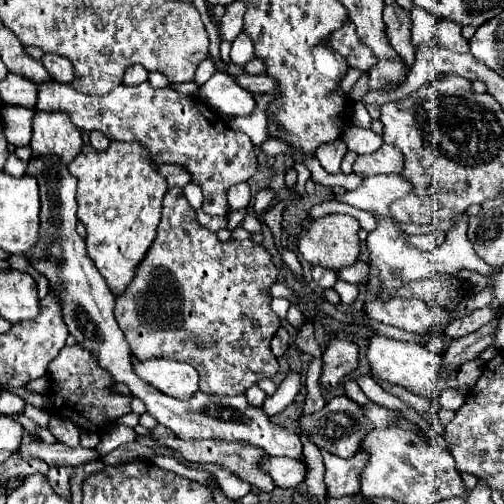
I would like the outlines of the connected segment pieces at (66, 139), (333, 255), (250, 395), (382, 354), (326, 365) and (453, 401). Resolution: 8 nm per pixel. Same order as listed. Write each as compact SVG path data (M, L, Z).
M35 112L33 116L33 140L29 144L33 148L35 156L43 156L43 154L59 154L61 160L65 164L69 164L83 146L83 132L79 132L79 128L75 128L75 124L71 124L71 116L63 116L63 112Z
M327 214L323 218L313 220L309 230L299 238L299 252L309 264L317 264L323 268L339 270L343 266L351 266L359 260L359 224L355 218L345 214Z
M251 386L249 390L247 390L247 402L251 404L251 406L263 406L263 400L265 400L265 392L259 388L259 386Z
M373 336L371 344L369 344L369 350L367 350L367 360L369 360L371 370L373 370L373 374L377 378L383 378L383 380L389 380L393 384L399 384L399 386L411 390L413 394L426 397L431 401L433 406L440 407L438 402L439 394L435 390L437 386L435 384L431 385L431 382L435 382L431 378L431 374L439 372L441 356L431 354L421 344L397 342L397 340L391 340L387 336Z
M331 340L325 354L323 354L323 386L337 386L349 372L357 368L359 348L355 342L349 340Z
M447 388L447 390L441 392L441 406L447 408L447 410L457 410L463 402L465 402L465 392L463 390Z

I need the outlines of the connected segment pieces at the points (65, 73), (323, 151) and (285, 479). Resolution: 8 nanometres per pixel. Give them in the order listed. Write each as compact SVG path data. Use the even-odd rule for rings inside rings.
M43 54L43 66L61 84L71 84L71 80L73 80L73 66L71 66L71 62L65 56Z
M341 138L333 140L333 142L325 142L315 150L315 156L319 158L321 166L329 172L329 174L339 174L341 172L341 160L347 152L347 146Z
M269 458L261 464L261 468L273 478L279 488L293 488L305 480L307 466L301 460L287 458Z

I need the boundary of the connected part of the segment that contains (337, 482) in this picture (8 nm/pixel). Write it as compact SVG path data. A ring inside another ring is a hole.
M359 450L349 460L331 454L323 454L323 460L325 460L327 496L347 496L359 492L361 472L367 466L365 450Z

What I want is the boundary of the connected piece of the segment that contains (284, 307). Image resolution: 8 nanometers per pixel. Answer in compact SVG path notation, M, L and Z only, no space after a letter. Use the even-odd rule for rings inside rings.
M273 298L273 302L271 302L273 312L279 314L281 320L287 320L287 310L289 310L289 306L291 306L291 302L285 300L285 298Z

